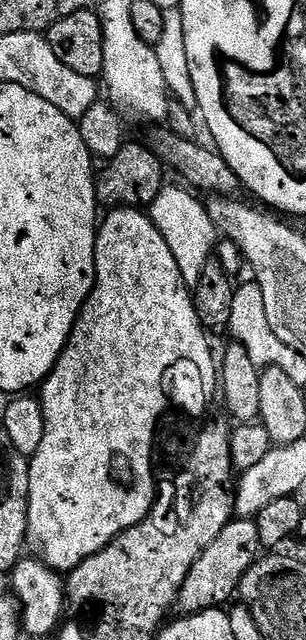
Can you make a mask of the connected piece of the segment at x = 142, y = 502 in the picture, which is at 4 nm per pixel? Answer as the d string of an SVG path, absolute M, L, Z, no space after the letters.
M117 207L109 210L103 216L96 232L96 279L87 301L72 327L71 337L63 349L63 353L53 364L53 371L41 382L40 400L43 405L43 417L46 421L46 430L36 454L30 457L30 493L28 494L27 515L27 542L29 550L40 547L44 555L48 555L47 567L57 573L65 573L76 568L80 563L91 560L107 545L110 540L116 539L122 532L140 524L152 510L158 494L156 473L147 469L148 451L152 451L152 439L162 433L175 433L174 431L200 431L207 433L212 428L214 419L205 415L214 393L217 394L219 386L219 368L216 356L214 357L208 341L207 330L198 317L196 303L190 298L190 285L182 273L178 273L178 261L174 261L174 253L170 253L170 245L158 233L151 218L143 210L134 207Z

